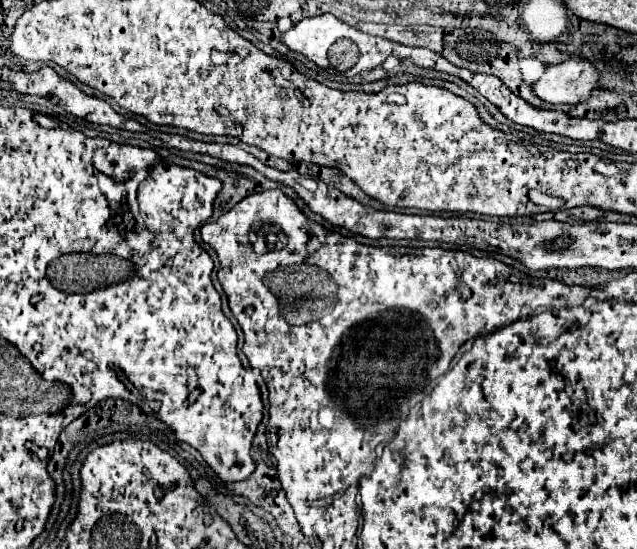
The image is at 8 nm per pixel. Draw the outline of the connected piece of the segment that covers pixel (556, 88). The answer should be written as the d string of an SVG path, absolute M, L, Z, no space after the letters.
M565 60L557 66L547 66L543 76L533 84L533 94L551 104L577 104L583 94L593 92L597 86L597 70L585 60Z

